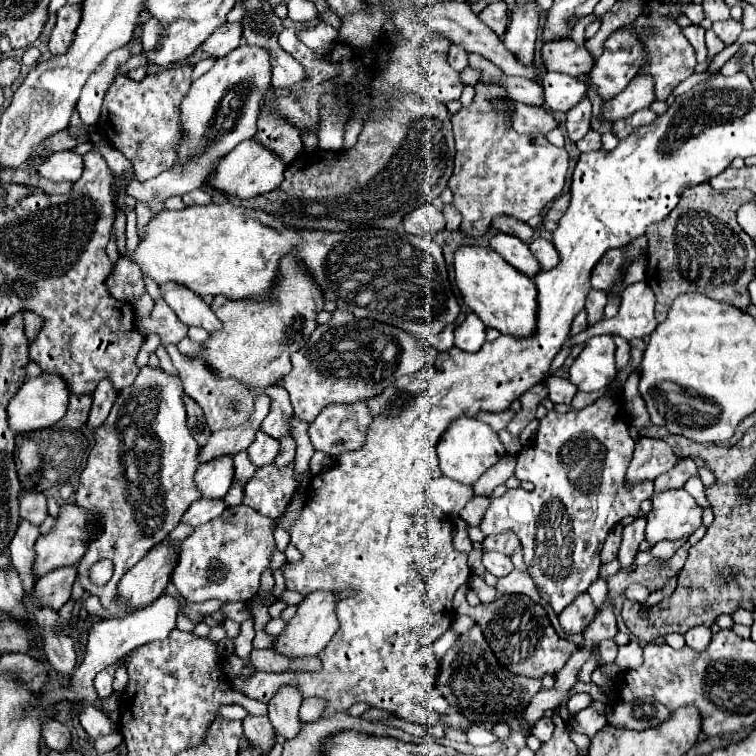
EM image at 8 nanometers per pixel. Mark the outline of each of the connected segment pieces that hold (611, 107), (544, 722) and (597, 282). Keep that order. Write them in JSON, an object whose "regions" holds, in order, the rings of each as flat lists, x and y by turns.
{"regions":[[[649,76,633,78,621,96,605,102,601,108,601,120,613,124,615,120,629,118,633,112,641,108,649,108,653,102,653,80]],[[543,716,543,718,533,726,533,734,535,734,541,742,547,742,547,740,551,738,551,734,553,734,553,722,551,722,551,718]],[[607,250,603,258,591,270,591,286,607,290,613,284,613,276,617,276,617,268,621,266,621,250]]]}

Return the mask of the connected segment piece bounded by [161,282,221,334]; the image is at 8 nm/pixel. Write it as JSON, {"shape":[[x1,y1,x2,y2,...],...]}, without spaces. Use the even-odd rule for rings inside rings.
{"shape":[[163,284,161,294,165,302,175,310,179,320,187,326,199,326,205,328,209,334,221,330,221,320,213,314,211,306,205,304,195,292,191,292,185,286,179,284]]}

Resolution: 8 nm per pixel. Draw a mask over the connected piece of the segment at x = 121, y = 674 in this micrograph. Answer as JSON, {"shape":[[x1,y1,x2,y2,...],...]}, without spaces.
{"shape":[[125,666,118,667,113,680,113,689,116,693,123,693,128,682,128,674]]}

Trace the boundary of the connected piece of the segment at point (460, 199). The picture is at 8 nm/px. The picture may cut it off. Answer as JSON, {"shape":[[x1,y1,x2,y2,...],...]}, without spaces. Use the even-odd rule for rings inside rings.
{"shape":[[497,84,475,86,475,98,467,108,451,116,455,134,455,172,449,180,453,204,463,216,461,230,469,236,483,234,495,216,507,214,521,222,539,216,563,190,567,174,567,152,541,136,525,136,513,132,497,112,485,108,485,96,505,96]]}

